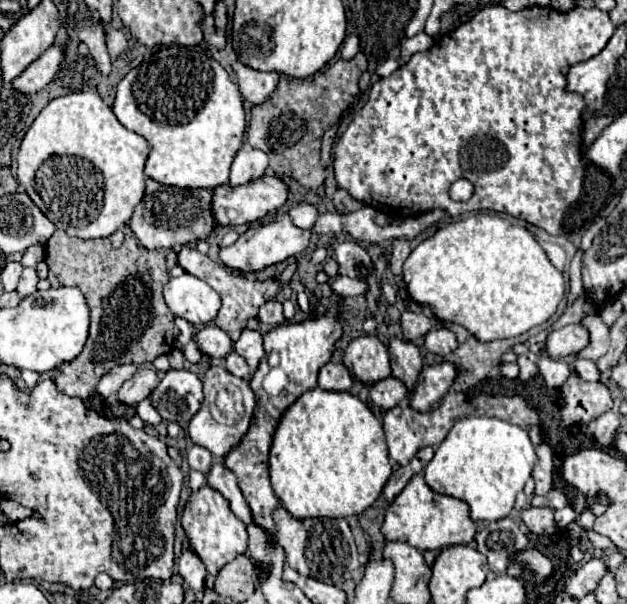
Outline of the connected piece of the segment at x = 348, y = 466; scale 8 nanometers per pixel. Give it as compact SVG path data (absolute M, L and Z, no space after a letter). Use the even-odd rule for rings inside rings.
M315 387L281 417L269 473L275 497L295 519L357 517L377 501L391 475L383 425L359 397Z

